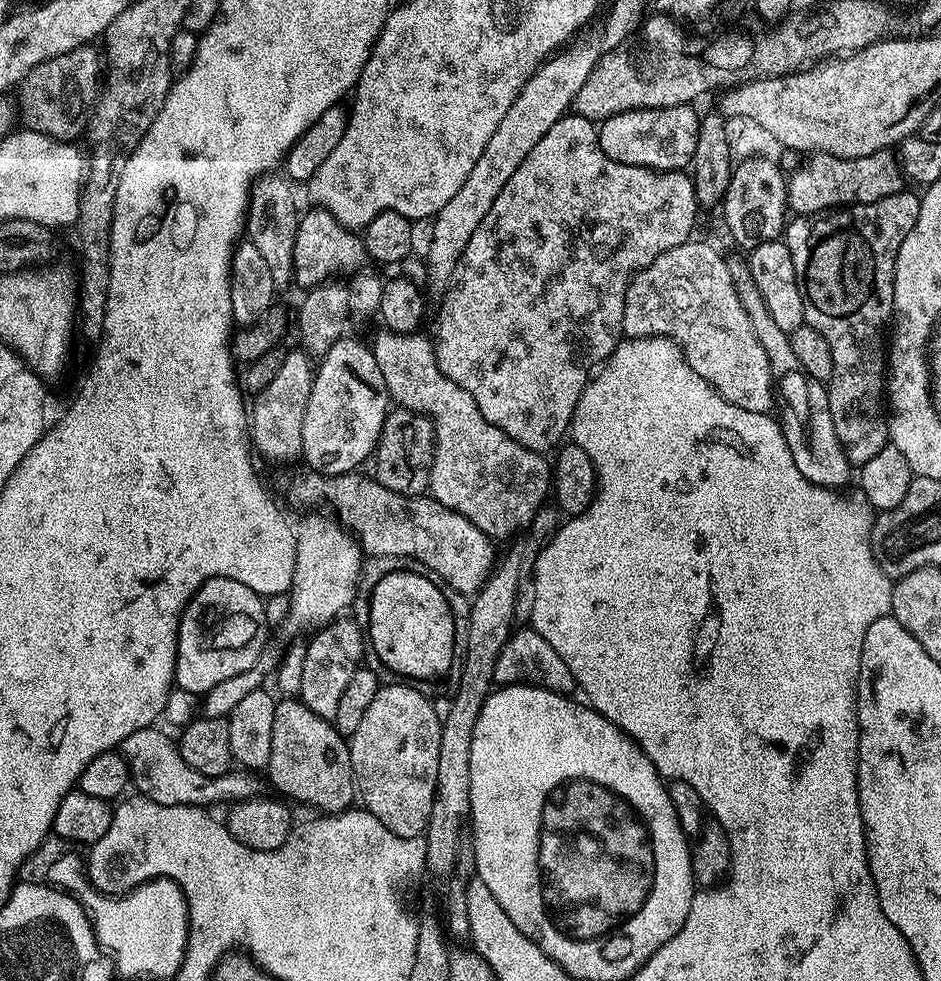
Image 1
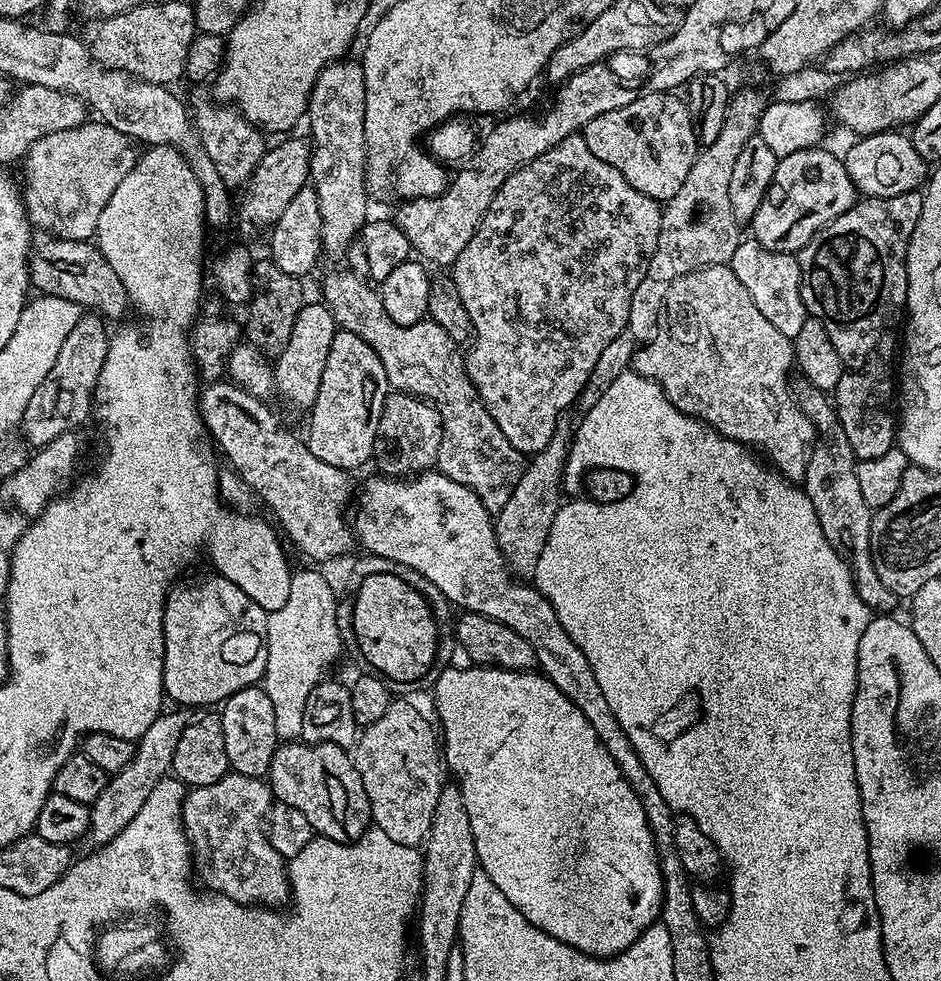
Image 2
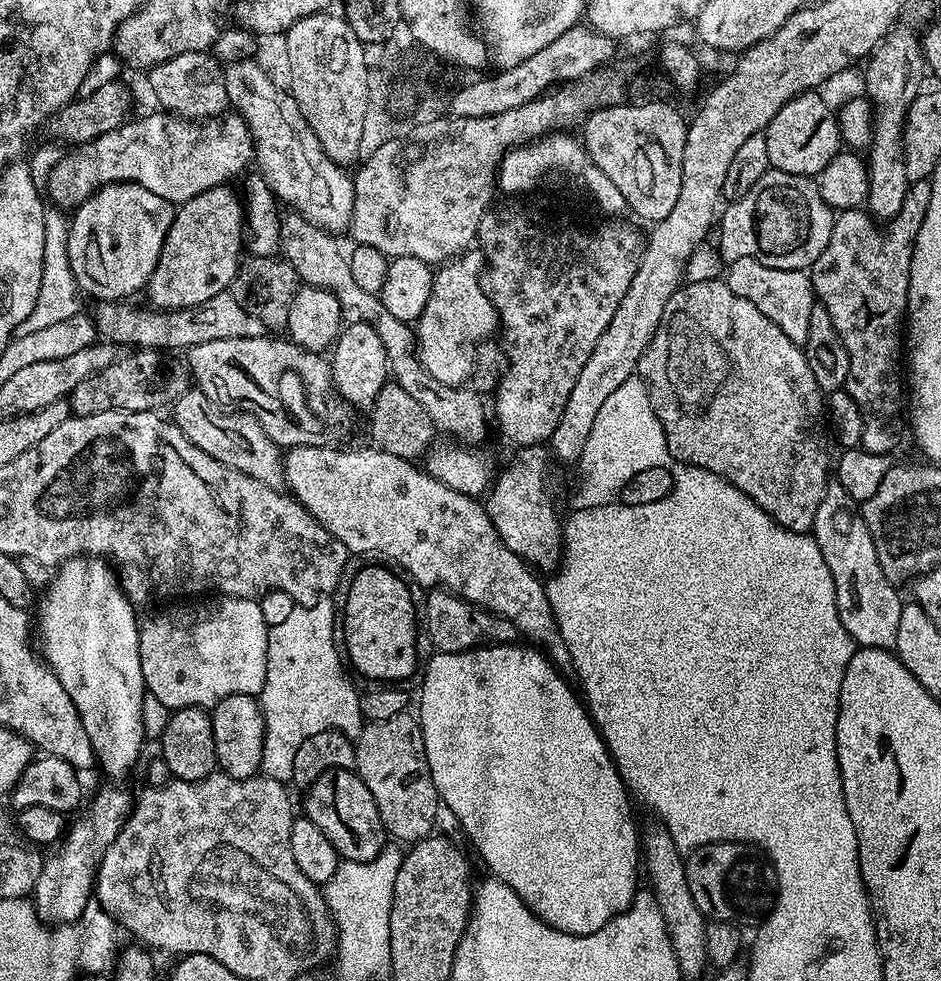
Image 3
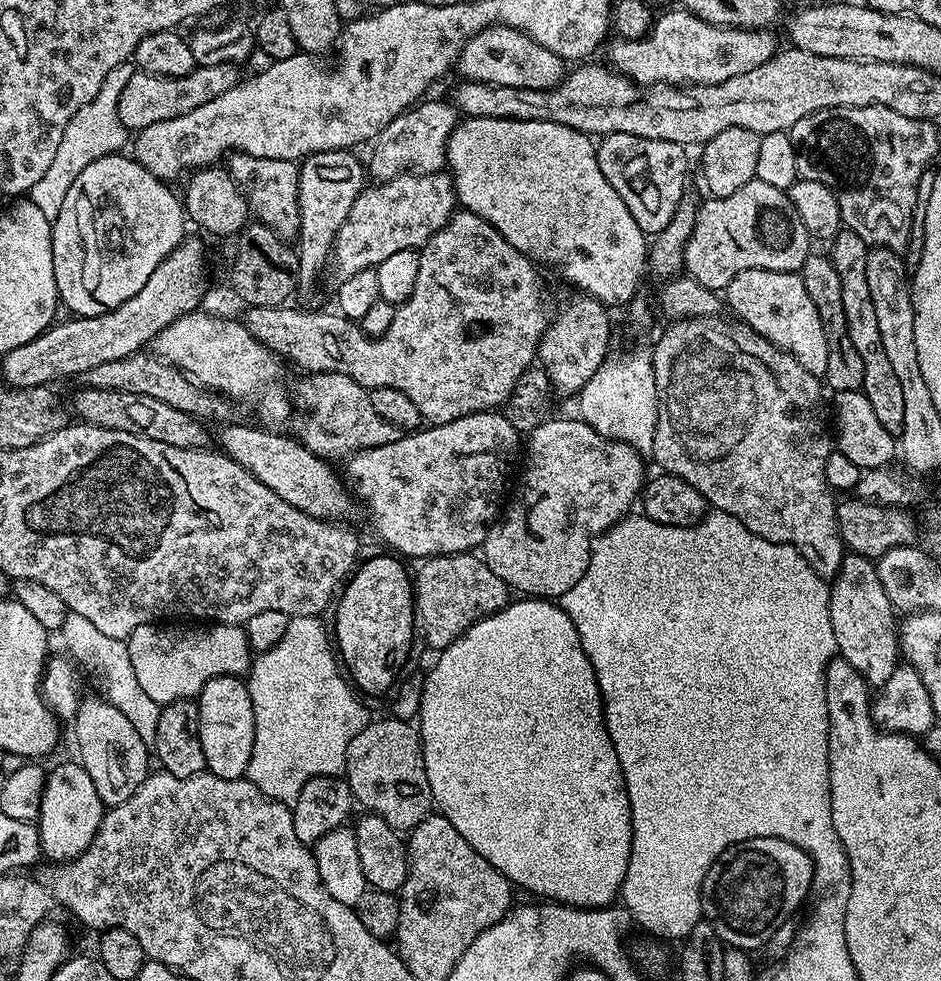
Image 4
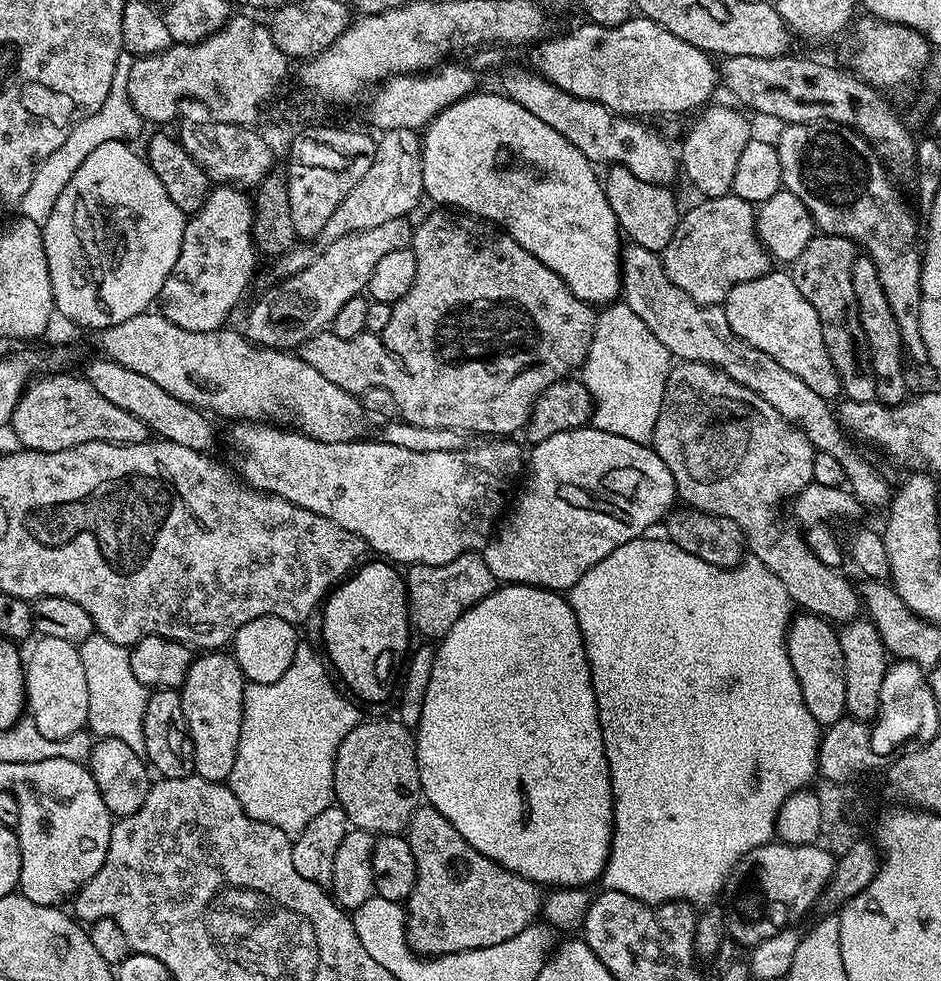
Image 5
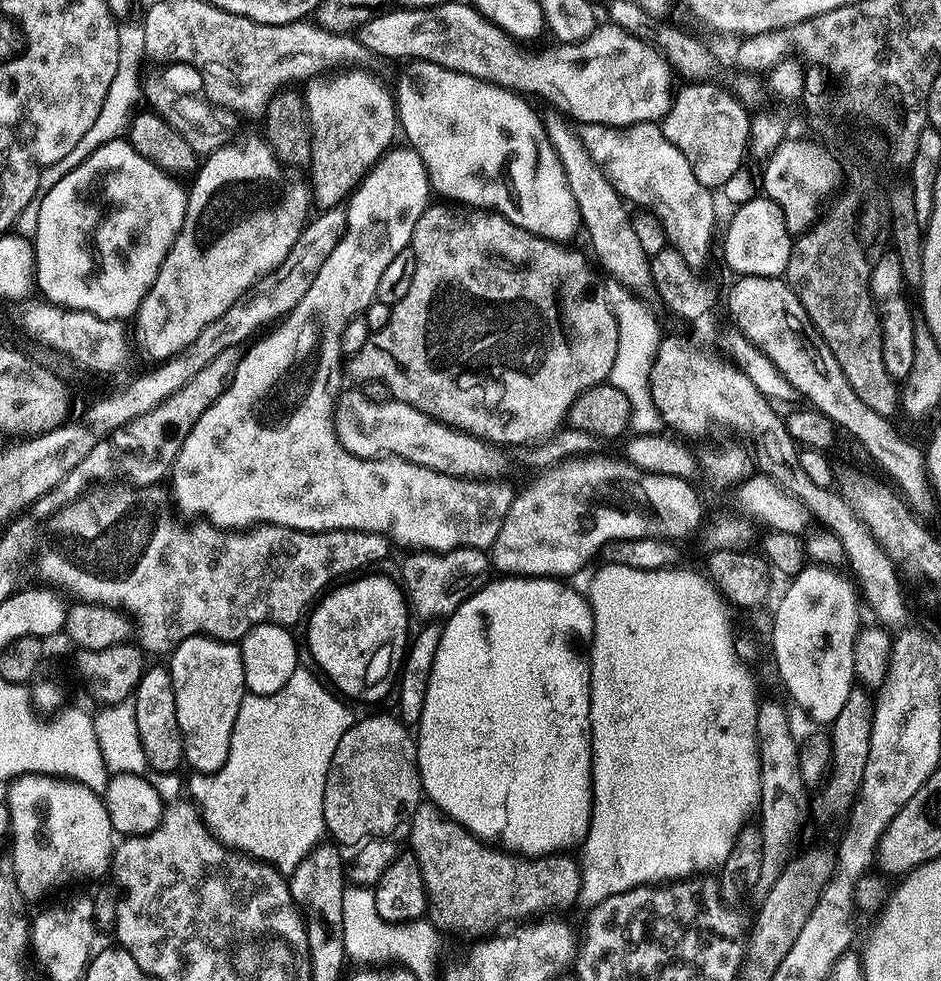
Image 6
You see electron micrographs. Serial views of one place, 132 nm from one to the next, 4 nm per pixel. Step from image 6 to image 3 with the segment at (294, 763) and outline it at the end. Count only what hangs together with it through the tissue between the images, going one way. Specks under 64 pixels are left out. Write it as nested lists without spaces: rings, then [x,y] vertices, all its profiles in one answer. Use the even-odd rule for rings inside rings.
[[[325,598],[317,604],[294,606],[283,622],[271,625],[268,630],[266,682],[258,697],[264,715],[260,767],[263,775],[281,782],[291,781],[294,754],[298,754],[298,746],[310,734],[335,728],[355,738],[362,727],[361,693],[352,685],[338,647],[338,608],[332,602]]]

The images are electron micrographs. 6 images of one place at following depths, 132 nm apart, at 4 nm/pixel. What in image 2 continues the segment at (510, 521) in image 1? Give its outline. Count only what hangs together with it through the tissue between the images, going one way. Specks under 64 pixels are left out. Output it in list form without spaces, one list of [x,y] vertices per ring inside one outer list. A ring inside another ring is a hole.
[[[341,270],[341,272],[326,273],[322,300],[332,311],[337,329],[350,334],[358,334],[372,347],[374,354],[378,354],[378,358],[386,370],[389,385],[395,391],[421,397],[435,405],[437,411],[440,412],[444,429],[442,430],[441,448],[438,450],[436,460],[439,471],[454,482],[474,490],[474,494],[478,494],[478,498],[487,506],[489,512],[493,514],[500,512],[502,506],[506,506],[506,498],[510,498],[514,486],[518,486],[518,478],[522,478],[526,460],[517,448],[510,446],[510,442],[506,442],[506,434],[502,434],[502,430],[498,430],[494,418],[490,418],[486,406],[480,400],[474,382],[468,377],[465,353],[458,347],[454,338],[450,338],[441,325],[429,318],[419,320],[417,324],[410,326],[398,326],[398,322],[394,322],[394,318],[390,318],[390,314],[386,314],[386,306],[382,306],[379,291],[365,277],[358,276],[354,272]]]

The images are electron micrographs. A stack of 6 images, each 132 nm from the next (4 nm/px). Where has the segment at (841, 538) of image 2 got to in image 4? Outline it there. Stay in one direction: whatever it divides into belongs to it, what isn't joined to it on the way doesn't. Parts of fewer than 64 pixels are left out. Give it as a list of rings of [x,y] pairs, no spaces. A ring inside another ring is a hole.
[[[855,554],[845,555],[844,560],[840,563],[839,572],[836,573],[830,584],[828,609],[830,610],[830,626],[834,626],[834,638],[839,659],[846,661],[854,670],[858,670],[858,674],[862,674],[864,681],[873,689],[883,688],[886,682],[890,682],[890,674],[894,674],[894,670],[902,660],[898,643],[898,613],[892,607],[890,598],[886,598],[886,590],[882,590],[882,582],[878,582],[876,565],[869,557]]]

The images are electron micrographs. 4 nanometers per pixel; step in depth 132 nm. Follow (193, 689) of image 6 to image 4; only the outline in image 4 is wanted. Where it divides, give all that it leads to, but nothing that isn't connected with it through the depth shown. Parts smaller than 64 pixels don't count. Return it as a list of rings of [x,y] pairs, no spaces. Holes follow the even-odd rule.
[[[219,676],[200,691],[196,700],[202,754],[206,754],[205,769],[211,775],[227,780],[247,777],[254,750],[254,706],[250,702],[247,683],[239,676]]]

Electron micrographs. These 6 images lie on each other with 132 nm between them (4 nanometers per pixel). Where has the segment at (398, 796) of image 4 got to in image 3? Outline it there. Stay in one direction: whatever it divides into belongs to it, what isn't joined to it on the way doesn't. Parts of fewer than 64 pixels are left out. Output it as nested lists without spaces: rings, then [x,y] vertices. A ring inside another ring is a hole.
[[[401,714],[394,718],[368,722],[355,737],[355,773],[374,794],[378,814],[389,837],[415,842],[433,835],[436,815],[442,812],[442,801],[426,762],[426,746],[419,719]]]

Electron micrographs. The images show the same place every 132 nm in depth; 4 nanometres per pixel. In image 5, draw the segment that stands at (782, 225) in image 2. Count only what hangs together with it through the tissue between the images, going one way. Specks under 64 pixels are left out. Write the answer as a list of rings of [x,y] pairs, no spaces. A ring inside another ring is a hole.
[[[731,194],[726,196],[713,196],[699,201],[692,209],[681,215],[672,240],[667,244],[662,253],[664,269],[674,282],[686,294],[700,304],[723,305],[728,298],[728,291],[742,282],[750,282],[759,276],[765,276],[770,270],[770,257],[768,249],[760,241],[760,234],[756,230],[757,209],[749,200],[743,200]]]

